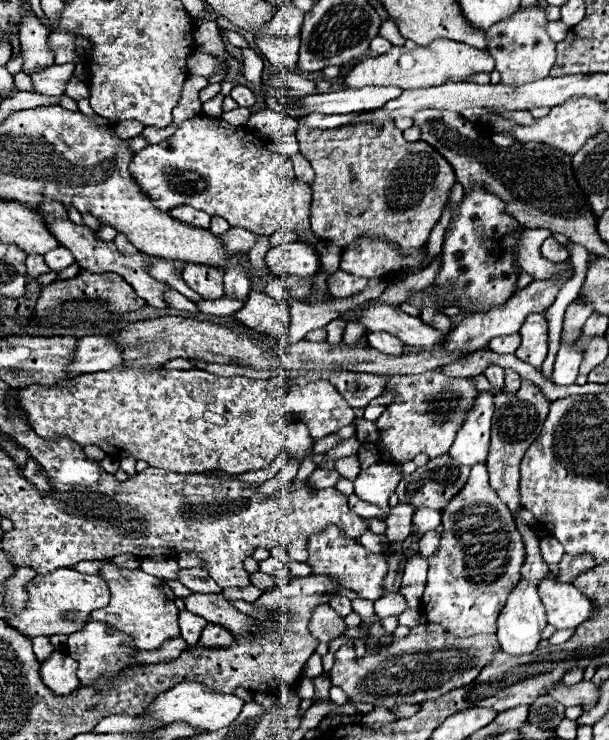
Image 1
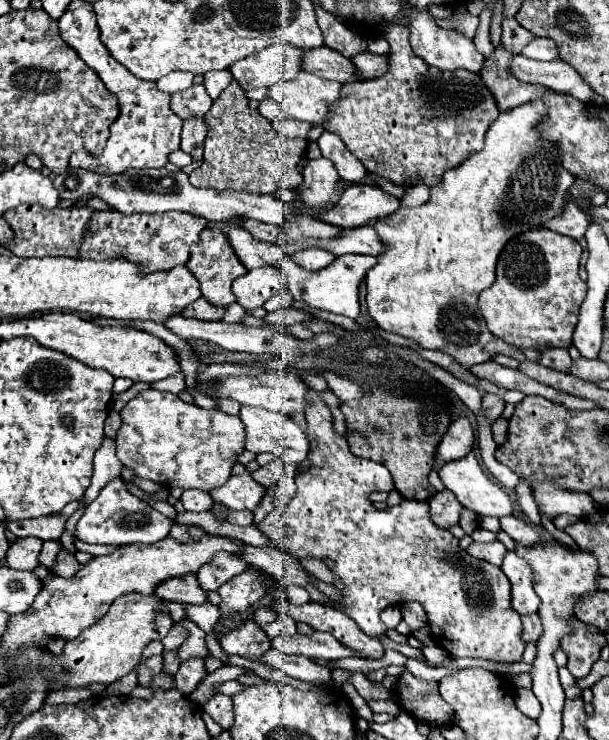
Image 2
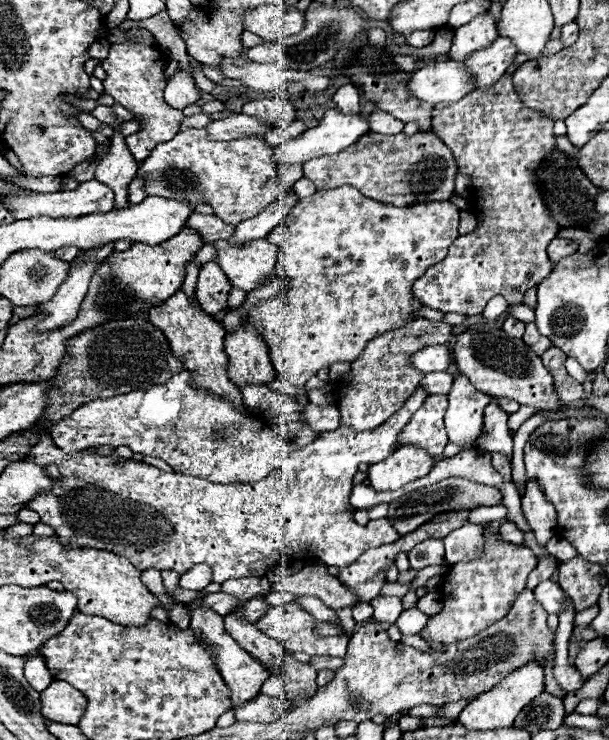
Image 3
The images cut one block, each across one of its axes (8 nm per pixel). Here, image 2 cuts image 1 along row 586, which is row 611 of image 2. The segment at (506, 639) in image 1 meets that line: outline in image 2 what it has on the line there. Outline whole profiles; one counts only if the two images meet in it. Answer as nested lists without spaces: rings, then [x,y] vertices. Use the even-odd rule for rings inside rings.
[[[506,552],[504,562],[502,562],[502,572],[508,576],[510,584],[512,584],[512,608],[524,616],[524,614],[534,614],[538,612],[538,596],[532,588],[532,572],[530,568],[514,554],[514,552]]]

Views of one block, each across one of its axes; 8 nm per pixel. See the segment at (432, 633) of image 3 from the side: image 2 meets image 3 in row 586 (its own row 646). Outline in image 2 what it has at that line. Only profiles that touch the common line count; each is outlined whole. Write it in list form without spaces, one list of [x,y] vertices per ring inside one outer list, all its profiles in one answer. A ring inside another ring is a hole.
[[[308,392],[312,404],[306,412],[310,454],[296,470],[298,492],[288,506],[276,508],[258,524],[258,530],[268,536],[270,546],[286,554],[294,554],[298,560],[316,558],[332,560],[332,572],[342,578],[342,600],[344,612],[372,638],[382,638],[386,626],[380,622],[380,612],[390,604],[402,604],[416,600],[424,606],[432,640],[454,658],[486,658],[496,662],[520,662],[524,642],[520,640],[522,622],[510,606],[510,584],[498,566],[482,560],[474,560],[458,548],[458,540],[442,528],[436,528],[430,520],[428,502],[402,502],[398,508],[376,510],[368,500],[370,492],[390,492],[394,482],[386,466],[358,458],[350,452],[346,438],[340,438],[332,428],[332,412],[316,396]]]

